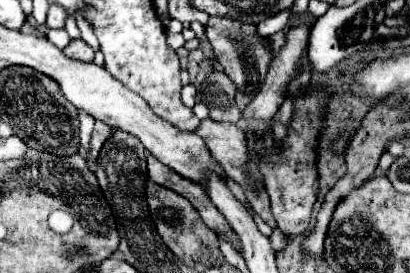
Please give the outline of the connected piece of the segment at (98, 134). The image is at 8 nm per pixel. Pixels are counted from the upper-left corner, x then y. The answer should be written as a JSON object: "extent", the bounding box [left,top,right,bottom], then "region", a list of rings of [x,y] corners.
{"extent":[89,122,113,158],"region":[[[95,122],[95,130],[93,130],[93,138],[91,138],[91,152],[89,152],[91,158],[97,158],[99,150],[103,148],[103,144],[111,136],[111,132],[113,132],[111,126],[107,126],[103,122]]]}

